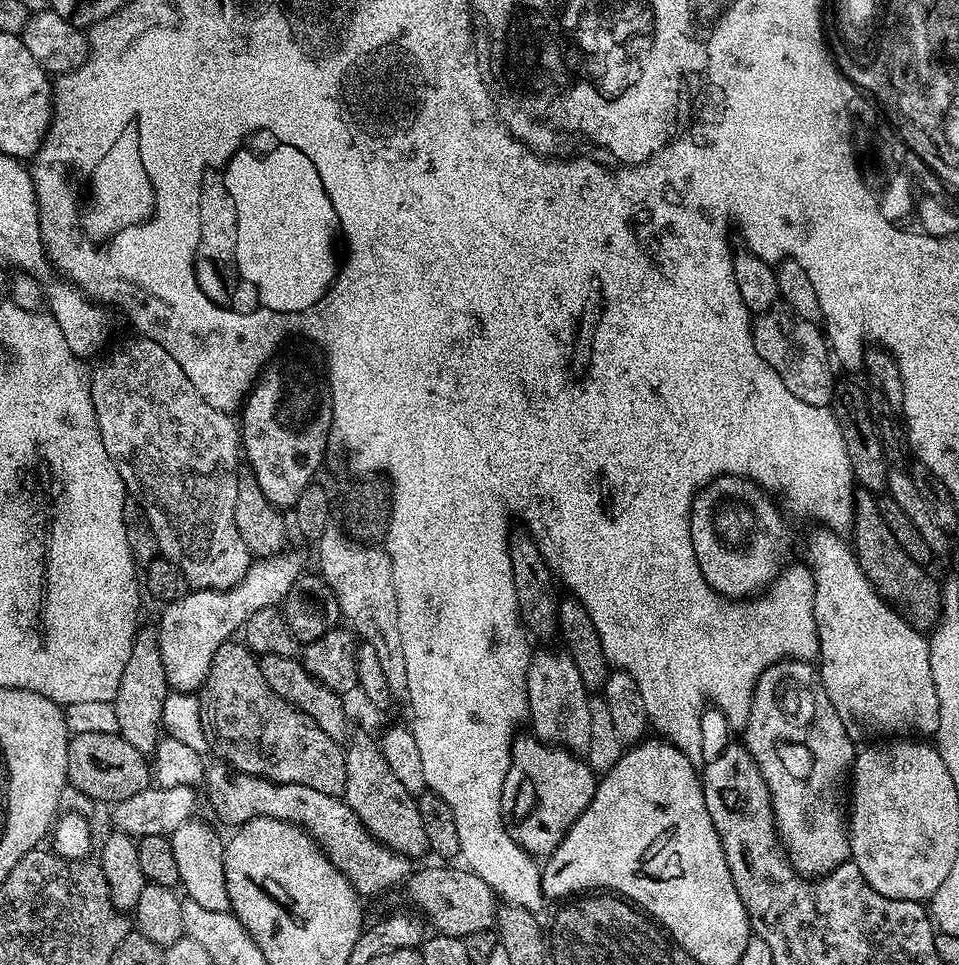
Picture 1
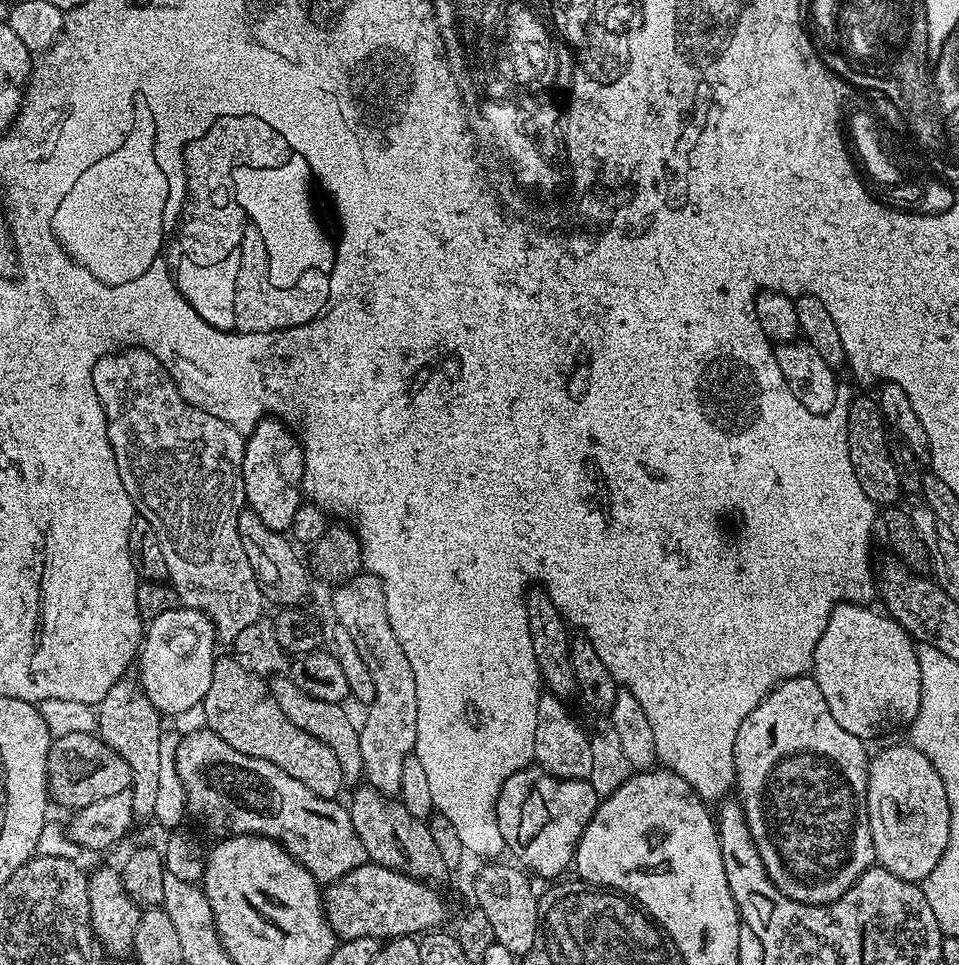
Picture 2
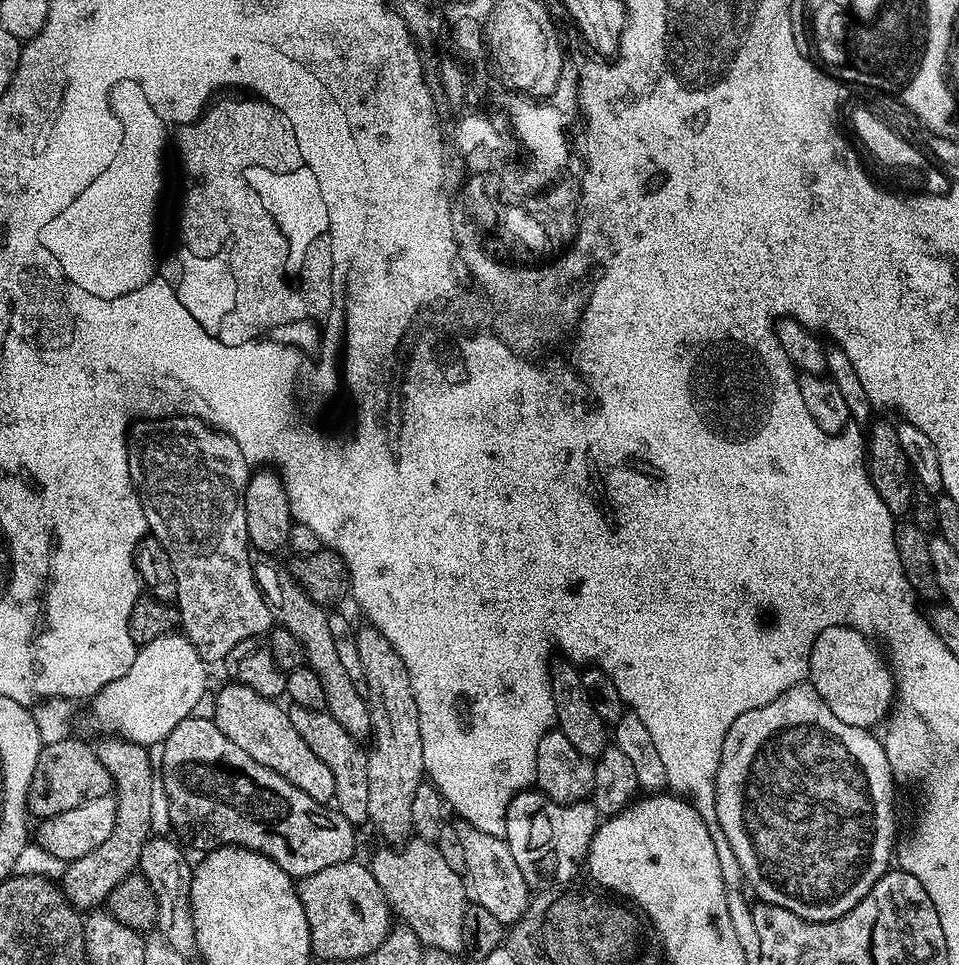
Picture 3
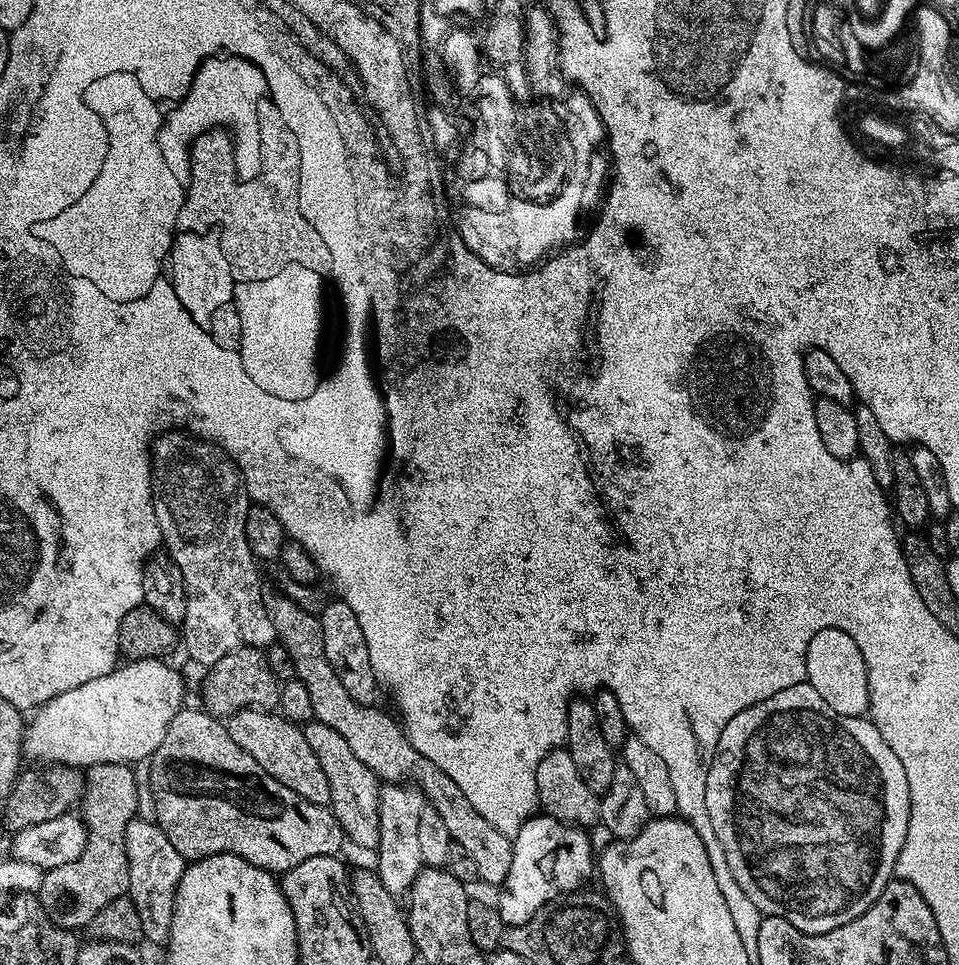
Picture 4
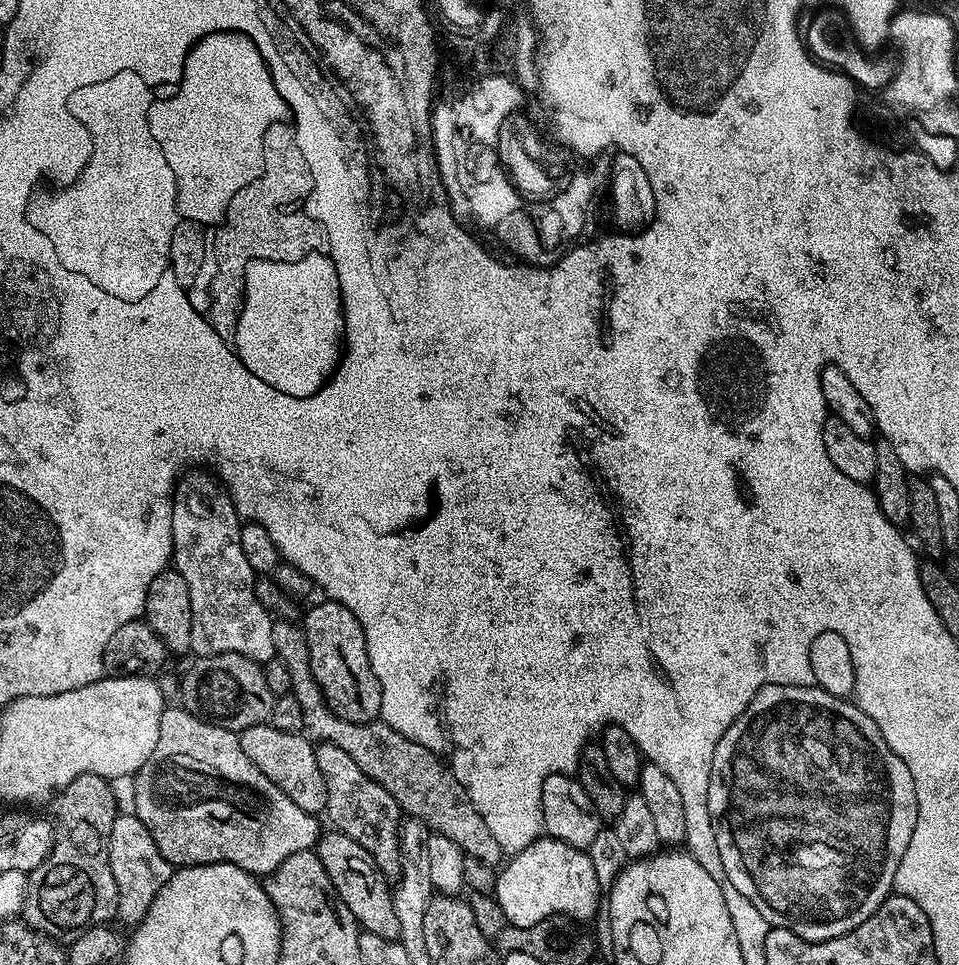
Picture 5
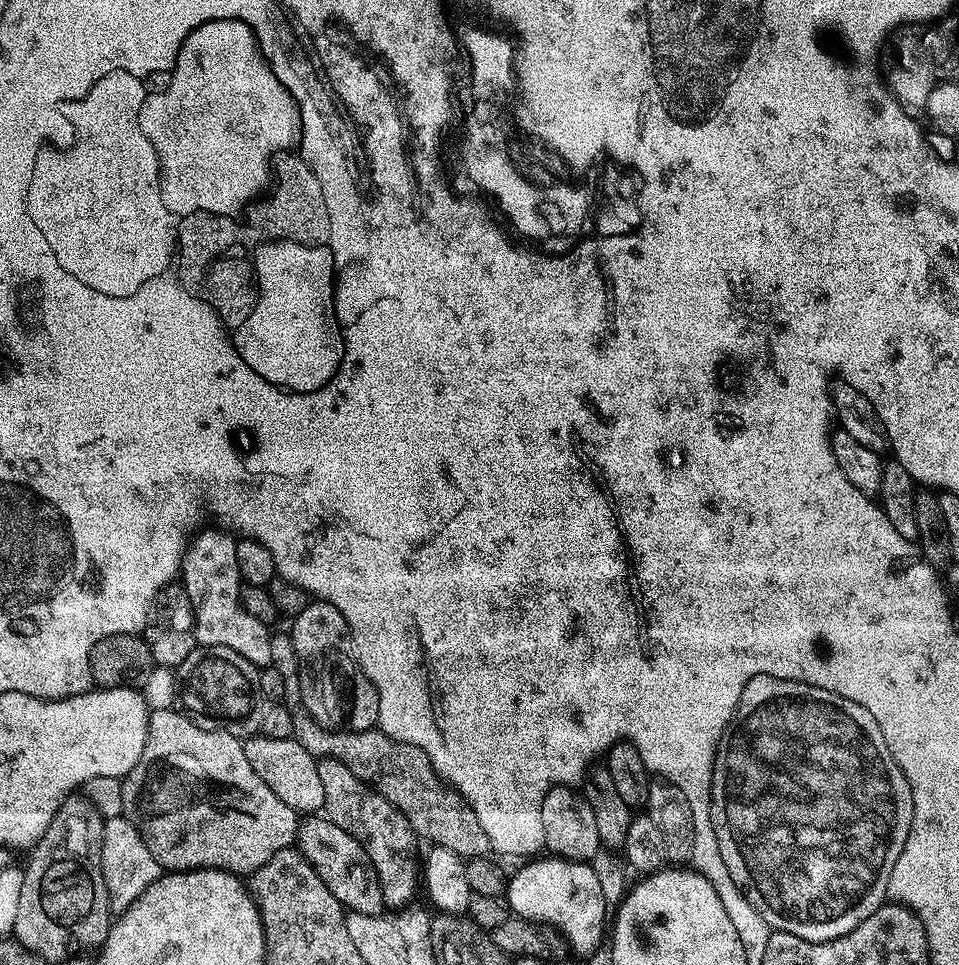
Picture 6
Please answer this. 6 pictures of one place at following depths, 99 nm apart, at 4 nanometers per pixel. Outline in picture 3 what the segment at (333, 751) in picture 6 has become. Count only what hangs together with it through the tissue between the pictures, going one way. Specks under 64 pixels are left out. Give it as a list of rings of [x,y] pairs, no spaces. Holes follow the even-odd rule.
[[[257,555],[252,561],[252,573],[273,621],[279,627],[290,630],[290,634],[294,634],[294,638],[302,642],[304,663],[310,670],[314,670],[314,674],[318,674],[322,690],[326,693],[326,711],[334,718],[334,722],[342,725],[346,734],[350,734],[355,740],[363,741],[372,731],[368,702],[365,693],[353,682],[350,674],[346,674],[346,666],[342,666],[342,661],[338,658],[325,605],[312,601],[310,594],[299,584],[291,571],[285,566],[283,568],[271,555]],[[467,822],[457,823],[455,829],[466,853],[466,883],[471,899],[486,906],[486,910],[505,926],[515,924],[528,908],[530,889],[526,878],[522,878],[522,870],[518,870],[518,862],[514,862],[514,854],[510,854],[507,840],[503,836],[486,834]]]

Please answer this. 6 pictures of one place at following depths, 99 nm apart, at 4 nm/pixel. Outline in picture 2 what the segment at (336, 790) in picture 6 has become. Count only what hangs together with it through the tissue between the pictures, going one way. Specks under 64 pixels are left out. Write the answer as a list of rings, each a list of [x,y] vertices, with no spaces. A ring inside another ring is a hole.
[[[281,674],[268,680],[270,694],[274,694],[274,702],[282,706],[282,714],[298,726],[298,730],[306,730],[306,734],[314,734],[318,742],[326,742],[334,758],[338,758],[338,766],[342,766],[342,778],[345,785],[356,786],[364,780],[364,763],[362,762],[362,742],[357,721],[348,717],[347,707],[334,702],[322,702],[322,698],[310,698],[306,690],[294,686],[291,675]]]

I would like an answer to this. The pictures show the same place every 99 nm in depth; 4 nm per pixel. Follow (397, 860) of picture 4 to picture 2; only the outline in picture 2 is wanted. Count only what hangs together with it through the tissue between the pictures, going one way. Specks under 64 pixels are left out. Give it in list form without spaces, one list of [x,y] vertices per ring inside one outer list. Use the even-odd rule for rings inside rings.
[[[357,574],[341,583],[332,596],[332,608],[336,611],[339,627],[345,628],[370,670],[374,682],[374,698],[367,705],[364,724],[359,725],[362,742],[364,780],[385,796],[392,798],[402,786],[402,766],[415,753],[418,738],[418,694],[414,686],[414,670],[410,670],[410,658],[390,626],[386,614],[384,585],[371,574]]]

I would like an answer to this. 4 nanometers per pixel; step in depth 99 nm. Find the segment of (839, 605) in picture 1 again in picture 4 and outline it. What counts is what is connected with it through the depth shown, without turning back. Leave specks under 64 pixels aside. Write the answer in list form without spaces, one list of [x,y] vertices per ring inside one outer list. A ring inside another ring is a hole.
[[[821,630],[810,638],[810,646],[806,650],[806,683],[814,686],[818,694],[838,714],[847,716],[864,716],[870,708],[868,694],[868,671],[862,658],[862,650],[858,650],[854,638],[842,630]]]

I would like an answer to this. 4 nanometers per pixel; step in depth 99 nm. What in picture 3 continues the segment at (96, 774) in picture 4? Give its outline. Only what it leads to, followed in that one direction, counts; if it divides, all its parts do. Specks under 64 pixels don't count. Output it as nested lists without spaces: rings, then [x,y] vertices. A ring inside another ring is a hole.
[[[104,738],[101,744],[95,745],[98,758],[102,762],[102,766],[108,768],[108,773],[112,776],[114,785],[114,795],[116,797],[116,817],[114,818],[114,830],[110,834],[110,838],[106,838],[106,842],[102,842],[102,846],[98,846],[98,850],[90,850],[90,854],[86,854],[82,858],[71,861],[65,867],[62,877],[62,889],[65,898],[77,910],[92,910],[97,906],[103,905],[108,899],[110,890],[114,890],[114,886],[118,886],[118,882],[122,882],[122,878],[126,878],[131,872],[137,871],[140,866],[140,855],[142,854],[142,846],[145,841],[150,838],[152,828],[152,780],[154,784],[154,760],[148,757],[149,749],[142,744],[136,744],[133,740],[123,738]]]

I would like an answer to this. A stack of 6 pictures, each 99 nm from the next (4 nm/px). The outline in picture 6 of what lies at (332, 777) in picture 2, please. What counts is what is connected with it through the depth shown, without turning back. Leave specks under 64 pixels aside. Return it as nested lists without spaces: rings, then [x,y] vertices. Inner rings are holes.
[[[259,734],[247,737],[243,741],[246,750],[246,759],[250,761],[250,767],[254,774],[274,790],[277,798],[282,798],[286,806],[290,806],[298,814],[316,814],[324,807],[324,795],[322,794],[322,782],[318,778],[317,757],[311,756],[294,738],[266,738]]]

